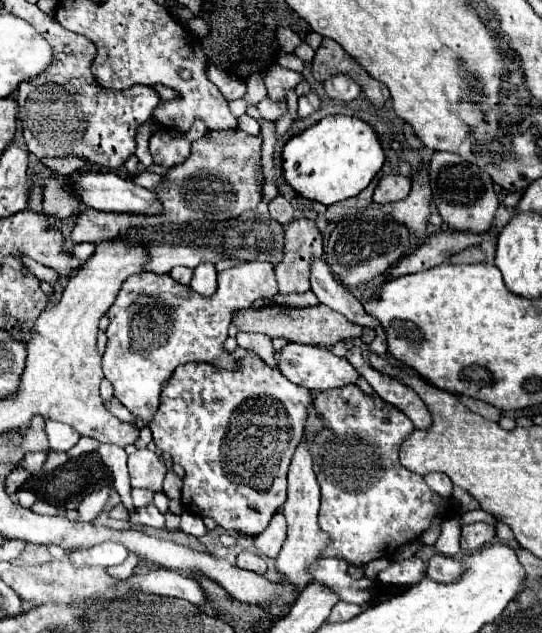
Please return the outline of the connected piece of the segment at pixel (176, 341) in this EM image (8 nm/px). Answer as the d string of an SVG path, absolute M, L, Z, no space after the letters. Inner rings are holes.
M262 261L220 271L218 289L210 297L198 295L192 287L174 281L170 275L146 271L128 277L108 311L108 345L102 357L102 369L114 387L114 395L152 395L152 411L156 413L162 387L178 365L204 361L220 369L240 369L240 359L234 359L224 349L228 325L236 311L248 309L256 299L272 293L276 293L274 271L270 263Z

